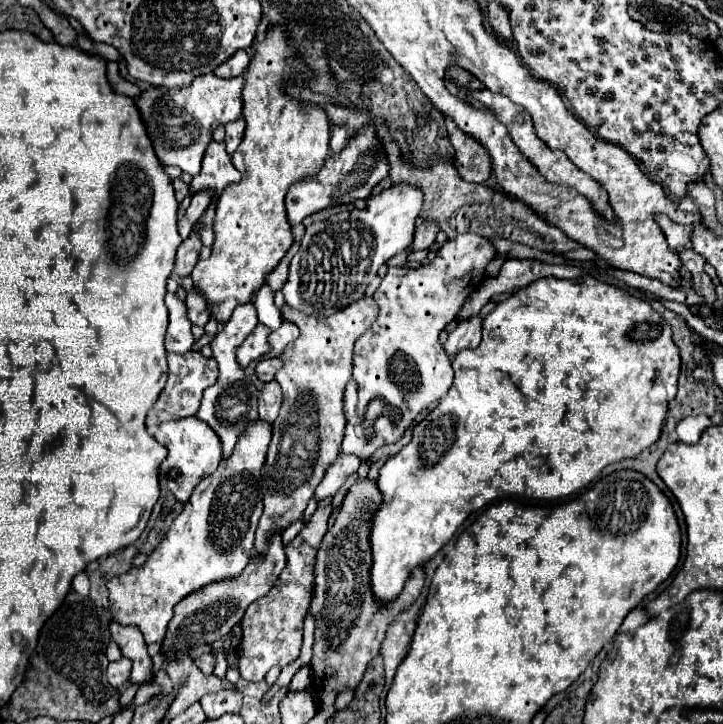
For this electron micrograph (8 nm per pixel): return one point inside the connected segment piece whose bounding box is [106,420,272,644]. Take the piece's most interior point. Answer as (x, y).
(212, 538)

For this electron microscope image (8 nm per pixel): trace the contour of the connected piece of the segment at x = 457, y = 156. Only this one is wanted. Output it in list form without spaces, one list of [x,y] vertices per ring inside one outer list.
[[[450,118],[446,120],[446,128],[448,128],[452,148],[454,148],[454,166],[460,178],[466,182],[484,184],[488,176],[492,174],[488,152],[482,150],[482,144],[478,144],[474,138],[458,130],[458,126]]]

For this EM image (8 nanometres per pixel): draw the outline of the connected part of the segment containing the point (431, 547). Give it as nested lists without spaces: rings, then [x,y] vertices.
[[[582,274],[578,278],[540,278],[520,290],[516,290],[510,298],[502,300],[486,318],[482,330],[482,342],[474,350],[460,350],[452,360],[454,368],[454,384],[448,394],[440,400],[440,406],[432,410],[420,424],[414,426],[412,442],[404,446],[396,456],[392,456],[378,476],[378,488],[384,494],[382,508],[374,514],[372,524],[372,590],[380,602],[392,602],[400,592],[408,578],[408,574],[428,562],[456,532],[456,528],[476,510],[488,506],[490,502],[504,496],[526,496],[534,500],[560,500],[570,494],[578,494],[586,490],[610,462],[618,462],[622,458],[638,456],[644,448],[654,444],[662,432],[662,424],[668,412],[668,402],[676,396],[678,374],[680,374],[680,350],[672,340],[672,328],[668,322],[644,300],[634,298],[622,288],[600,282],[590,274]]]

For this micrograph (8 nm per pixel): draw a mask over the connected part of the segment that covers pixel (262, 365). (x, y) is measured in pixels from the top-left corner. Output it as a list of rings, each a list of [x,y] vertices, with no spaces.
[[[264,358],[264,360],[258,362],[258,366],[256,366],[254,372],[256,372],[258,380],[270,382],[270,380],[274,380],[274,374],[278,372],[278,368],[282,368],[280,358]]]

